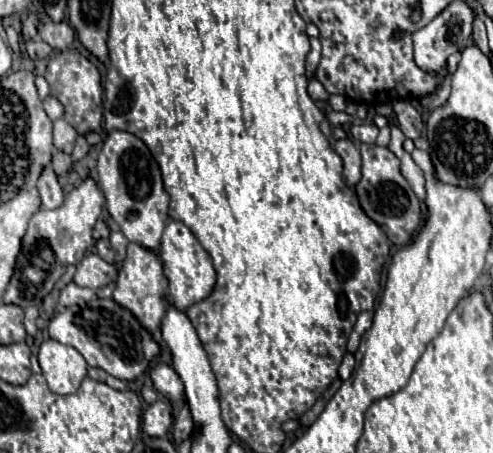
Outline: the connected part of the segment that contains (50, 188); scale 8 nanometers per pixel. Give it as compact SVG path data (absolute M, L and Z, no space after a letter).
M47 167L41 177L39 177L39 193L41 193L41 201L43 201L43 209L57 209L59 205L63 205L63 189L57 181L57 175L53 173L51 167Z

